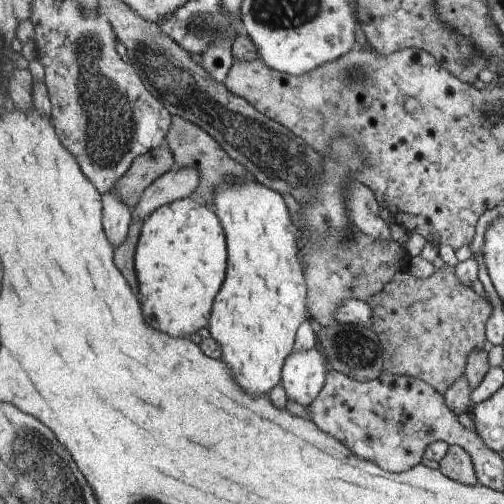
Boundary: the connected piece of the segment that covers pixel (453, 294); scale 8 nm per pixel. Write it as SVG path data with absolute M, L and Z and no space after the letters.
M445 264L425 279L399 272L381 291L371 296L372 329L383 348L383 372L421 379L443 394L458 376L464 374L469 354L487 347L485 326L491 306L473 289L459 284L454 273L453 268Z

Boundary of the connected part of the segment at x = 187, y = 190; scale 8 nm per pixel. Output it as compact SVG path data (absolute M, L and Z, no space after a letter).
M179 167L160 176L133 207L133 216L145 220L150 214L173 201L186 199L197 192L202 176L197 167Z

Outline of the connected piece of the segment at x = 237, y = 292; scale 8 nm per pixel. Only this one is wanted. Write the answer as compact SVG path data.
M255 178L242 183L223 183L217 191L214 192L214 204L210 207L217 214L222 221L223 228L226 232L228 242L228 270L226 272L226 282L222 286L222 291L216 296L214 302L212 317L207 328L211 336L223 347L223 359L238 380L238 383L251 394L259 392L259 394L271 392L279 383L282 382L282 372L287 358L295 351L296 339L298 330L302 324L307 321L307 307L308 307L308 282L305 280L304 270L301 270L301 262L299 262L302 250L297 250L297 226L291 218L291 212L287 208L287 202L283 198L283 193L277 192L263 183L260 183Z

